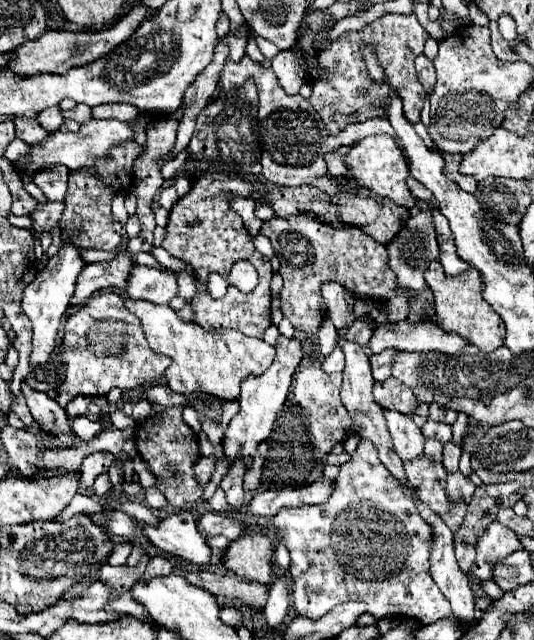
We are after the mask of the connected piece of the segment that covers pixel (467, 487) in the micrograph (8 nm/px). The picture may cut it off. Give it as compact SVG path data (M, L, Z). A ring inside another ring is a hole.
M447 474L445 494L451 500L461 500L463 498L469 504L473 494L475 494L475 484L469 478L465 478L463 474Z

